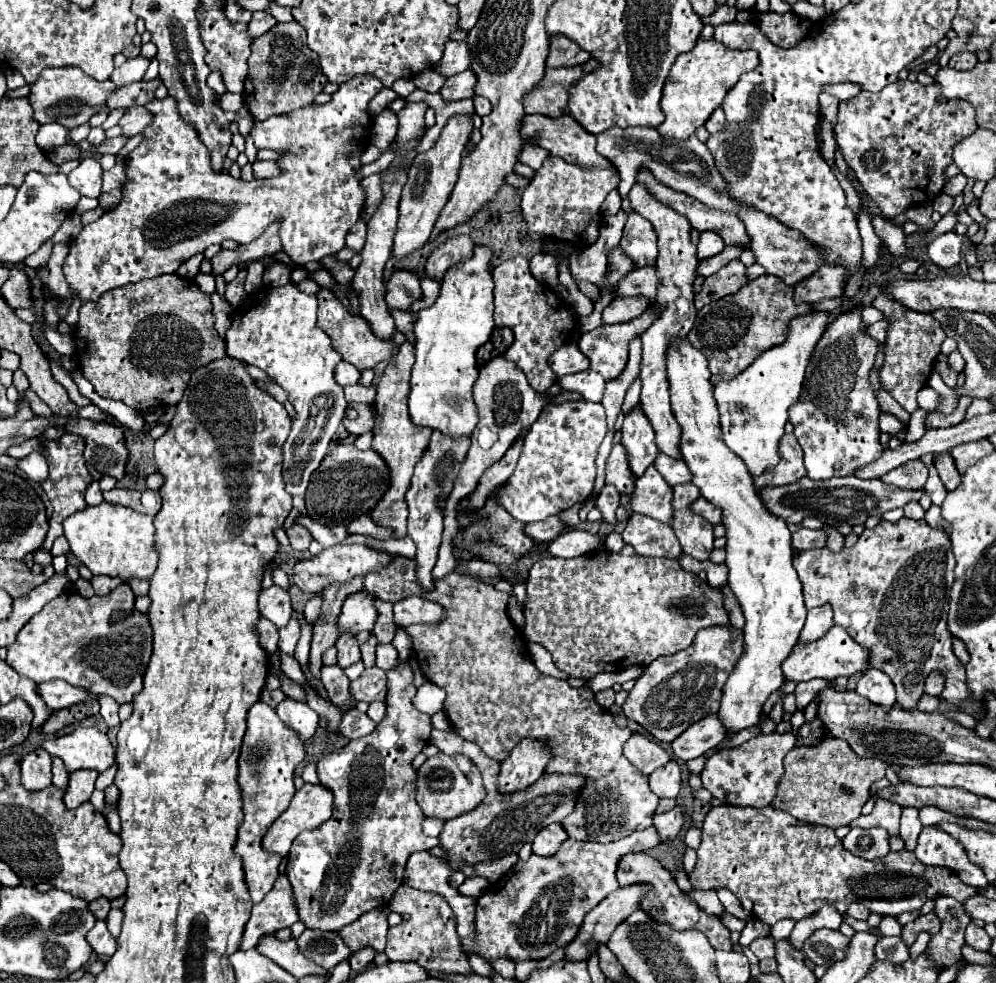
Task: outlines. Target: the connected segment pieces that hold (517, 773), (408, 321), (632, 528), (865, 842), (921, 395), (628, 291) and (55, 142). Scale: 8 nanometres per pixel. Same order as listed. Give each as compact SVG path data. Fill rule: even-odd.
M519 740L519 744L511 750L509 758L503 760L503 764L501 764L501 772L499 772L499 780L497 780L499 792L509 794L509 792L525 790L539 776L545 774L549 760L551 760L551 748L547 748L547 740Z
M389 310L393 320L395 320L395 326L407 336L409 342L415 342L415 336L413 336L413 320L415 320L415 314L407 314L403 310Z
M631 514L621 536L625 544L631 544L643 556L677 558L681 554L681 546L673 528L659 520L651 520L649 516Z
M851 828L849 834L843 838L843 846L859 858L875 860L883 858L889 852L889 836L883 828Z
M926 386L919 391L917 395L917 402L920 408L924 408L931 412L931 410L935 410L935 408L937 408L939 396L937 396L937 392L935 392L935 390Z
M633 268L619 284L615 290L615 296L647 296L649 300L655 300L657 292L657 276L655 268Z
M45 124L39 128L37 146L41 150L51 150L67 142L67 130L61 124Z

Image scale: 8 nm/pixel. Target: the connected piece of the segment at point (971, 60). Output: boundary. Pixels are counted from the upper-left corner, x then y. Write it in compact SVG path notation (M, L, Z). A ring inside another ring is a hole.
M973 52L955 54L955 56L949 60L949 66L955 68L955 70L971 70L975 64L977 64L977 56L975 56Z

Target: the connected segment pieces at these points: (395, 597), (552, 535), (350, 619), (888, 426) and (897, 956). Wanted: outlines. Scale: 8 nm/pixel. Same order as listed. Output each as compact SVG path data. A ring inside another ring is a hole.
M393 556L387 568L365 576L365 590L383 601L395 603L404 597L421 594L415 582L415 560Z
M549 516L547 520L541 520L541 522L535 522L535 524L527 524L525 526L525 534L531 536L535 540L535 544L539 544L539 542L555 540L565 528L567 526L561 520L561 516Z
M361 590L347 596L339 614L337 632L339 636L343 632L351 632L355 636L361 630L373 630L375 620L377 620L377 608L373 604L373 596Z
M881 412L879 416L879 426L883 432L889 432L889 434L897 434L901 428L905 428L905 424L900 420L897 420L893 414L889 412Z
M881 936L877 946L875 946L875 958L901 964L901 962L909 960L909 948L905 946L905 942L901 938Z

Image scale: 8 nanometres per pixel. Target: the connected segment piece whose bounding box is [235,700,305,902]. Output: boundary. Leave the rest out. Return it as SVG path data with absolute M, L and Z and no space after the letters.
M261 700L253 704L247 714L247 732L239 756L239 784L243 788L245 820L239 826L239 838L235 846L235 852L243 860L245 882L253 902L263 900L263 896L273 888L275 878L279 876L281 856L267 852L261 846L261 840L267 828L273 824L273 820L289 806L295 794L293 770L303 758L305 758L305 746L299 742L297 734L279 720L275 708L271 708Z

